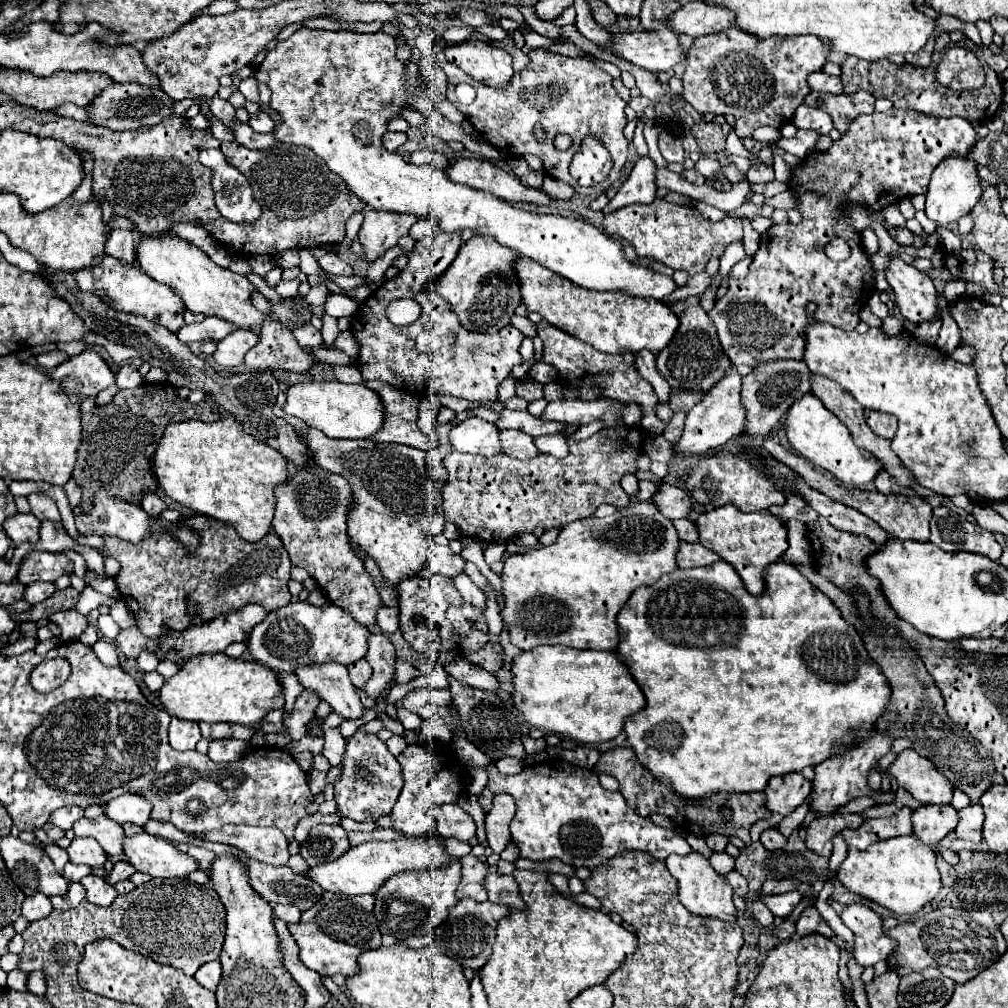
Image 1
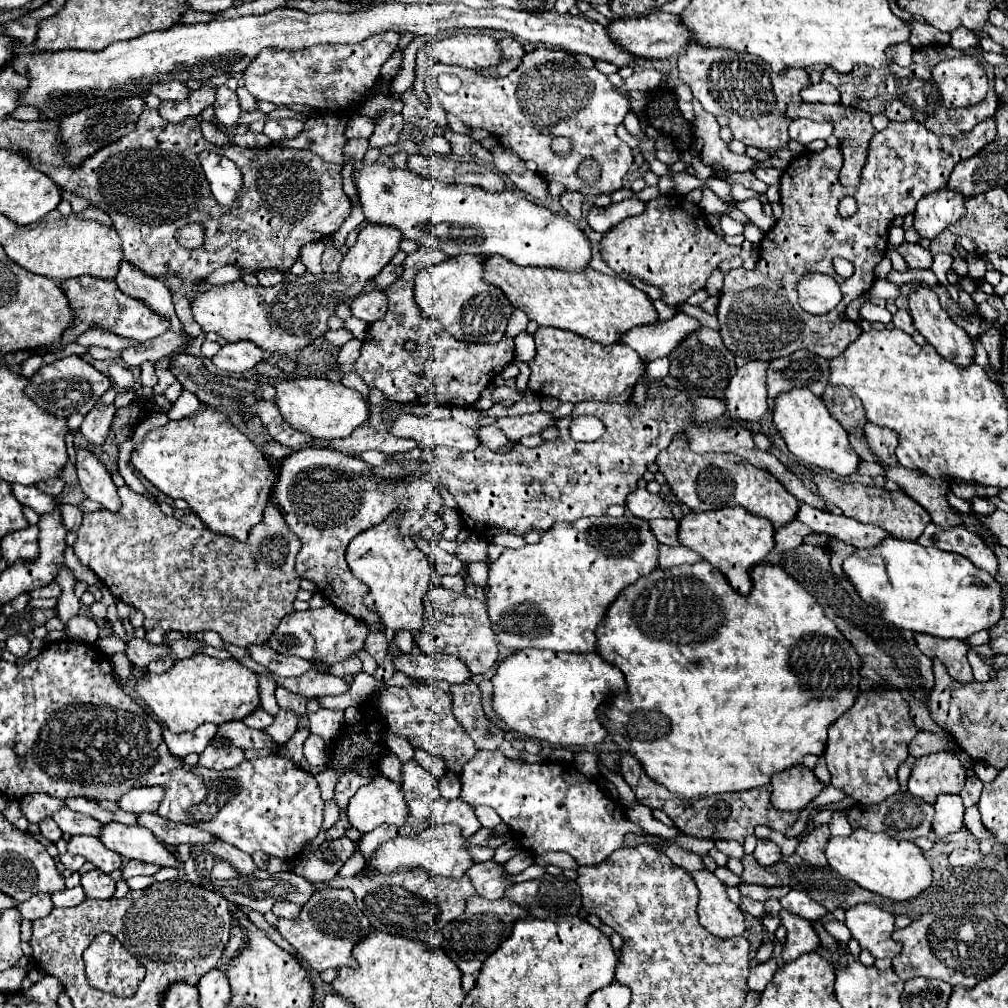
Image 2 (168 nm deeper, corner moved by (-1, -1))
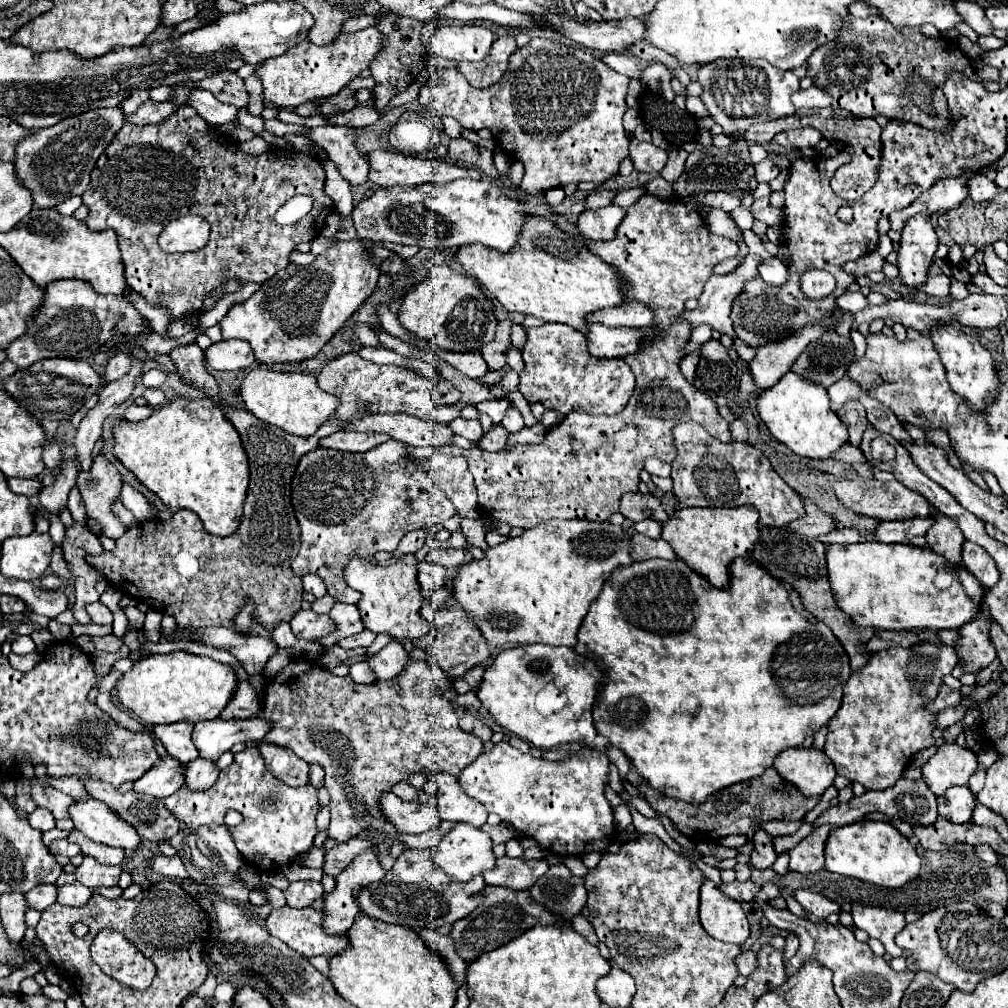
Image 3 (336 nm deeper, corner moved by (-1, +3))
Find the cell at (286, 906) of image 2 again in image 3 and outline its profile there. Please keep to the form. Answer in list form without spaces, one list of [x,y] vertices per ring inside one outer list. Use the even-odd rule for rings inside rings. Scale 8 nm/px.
[[[295,881],[285,891],[287,905],[295,907],[295,909],[309,907],[321,895],[323,895],[323,887],[319,883],[315,883],[315,881]]]

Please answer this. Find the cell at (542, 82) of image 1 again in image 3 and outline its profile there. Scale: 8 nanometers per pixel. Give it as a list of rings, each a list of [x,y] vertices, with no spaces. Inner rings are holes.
[[[535,37],[529,45],[517,49],[509,57],[505,77],[489,89],[475,89],[457,69],[435,71],[419,91],[419,103],[437,113],[439,117],[453,117],[463,129],[479,131],[489,129],[497,145],[509,153],[515,161],[525,165],[525,175],[519,185],[525,197],[541,195],[553,187],[565,187],[569,183],[593,181],[603,185],[619,173],[619,165],[629,157],[629,139],[623,129],[623,113],[627,111],[627,87],[629,77],[607,67],[589,49],[563,45],[553,39]]]

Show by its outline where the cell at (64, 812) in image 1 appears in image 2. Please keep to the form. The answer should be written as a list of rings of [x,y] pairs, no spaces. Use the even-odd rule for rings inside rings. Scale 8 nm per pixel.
[[[37,793],[37,795],[31,795],[31,797],[23,797],[19,805],[21,805],[23,815],[29,819],[29,823],[41,823],[47,817],[53,817],[55,809],[65,807],[65,801]]]

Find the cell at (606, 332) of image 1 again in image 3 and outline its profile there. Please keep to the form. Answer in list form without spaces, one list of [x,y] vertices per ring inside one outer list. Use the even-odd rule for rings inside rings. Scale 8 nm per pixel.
[[[527,215],[527,225],[523,225],[523,237],[519,237],[519,245],[511,253],[499,253],[495,249],[487,249],[481,243],[475,243],[459,247],[453,259],[459,261],[467,275],[473,277],[487,295],[501,303],[505,311],[539,317],[549,323],[565,323],[581,333],[587,333],[585,317],[589,313],[605,307],[619,307],[623,303],[623,295],[619,289],[621,279],[617,269],[595,257],[577,237],[561,231],[549,217]]]

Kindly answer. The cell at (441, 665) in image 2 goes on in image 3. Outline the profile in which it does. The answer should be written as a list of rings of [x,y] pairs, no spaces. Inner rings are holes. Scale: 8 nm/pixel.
[[[391,641],[379,653],[365,655],[365,661],[371,667],[371,671],[377,675],[377,679],[387,681],[387,679],[395,679],[403,671],[403,667],[409,661],[409,655],[405,653],[401,643]]]

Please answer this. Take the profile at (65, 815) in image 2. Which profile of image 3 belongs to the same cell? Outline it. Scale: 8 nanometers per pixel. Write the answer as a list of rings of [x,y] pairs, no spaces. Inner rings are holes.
[[[31,777],[29,785],[31,785],[31,797],[39,807],[49,809],[55,819],[67,819],[69,817],[67,807],[73,803],[73,797],[69,797],[69,795],[57,791],[57,789],[49,787],[49,785],[45,785],[37,777]]]

